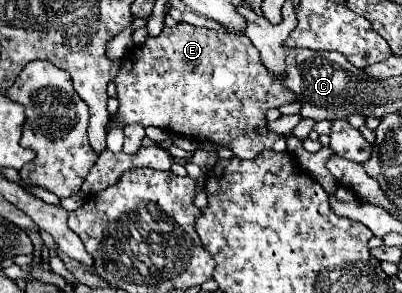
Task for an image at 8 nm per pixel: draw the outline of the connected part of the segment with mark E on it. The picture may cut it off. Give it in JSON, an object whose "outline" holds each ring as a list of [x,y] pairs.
{"outline":[[[178,22],[176,28],[164,26],[160,36],[148,38],[142,46],[134,46],[122,58],[122,70],[116,76],[114,84],[118,88],[120,108],[114,116],[110,116],[106,130],[110,130],[116,122],[122,126],[154,126],[188,138],[198,138],[202,142],[230,146],[230,150],[242,160],[256,158],[264,150],[286,150],[284,136],[272,134],[264,128],[266,112],[270,108],[280,108],[282,104],[296,102],[296,94],[286,90],[286,86],[280,86],[280,78],[272,78],[272,72],[262,66],[258,50],[244,34],[220,34],[216,30],[196,28],[184,22]]]}

